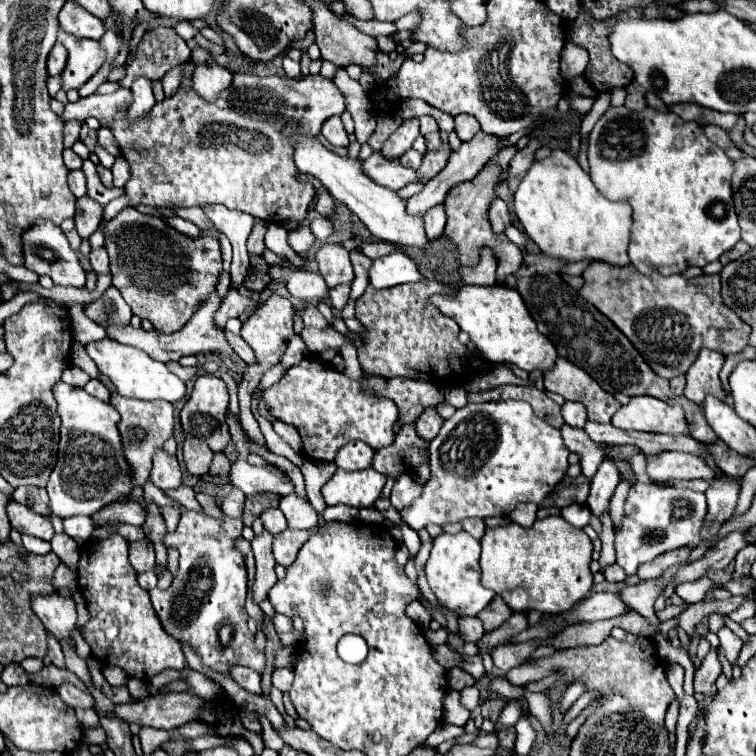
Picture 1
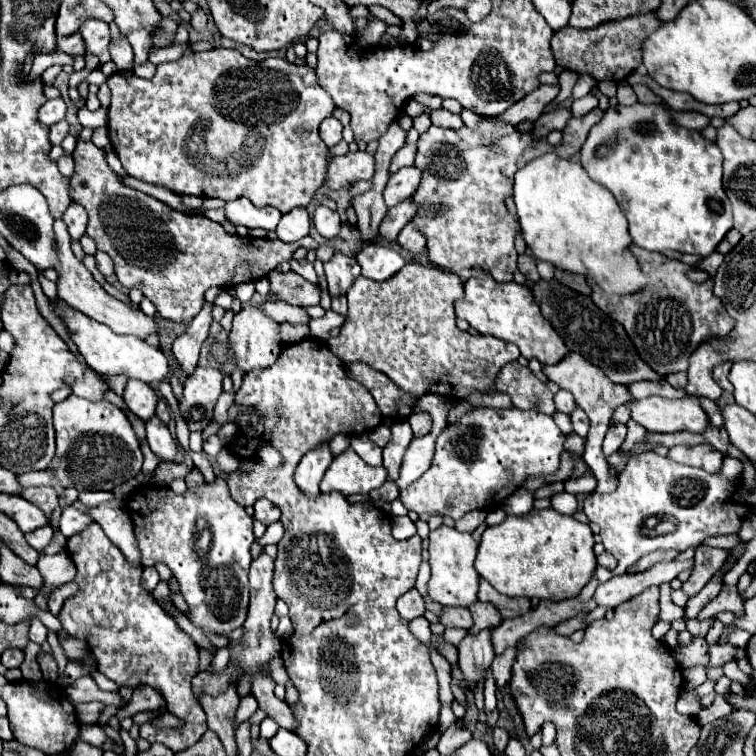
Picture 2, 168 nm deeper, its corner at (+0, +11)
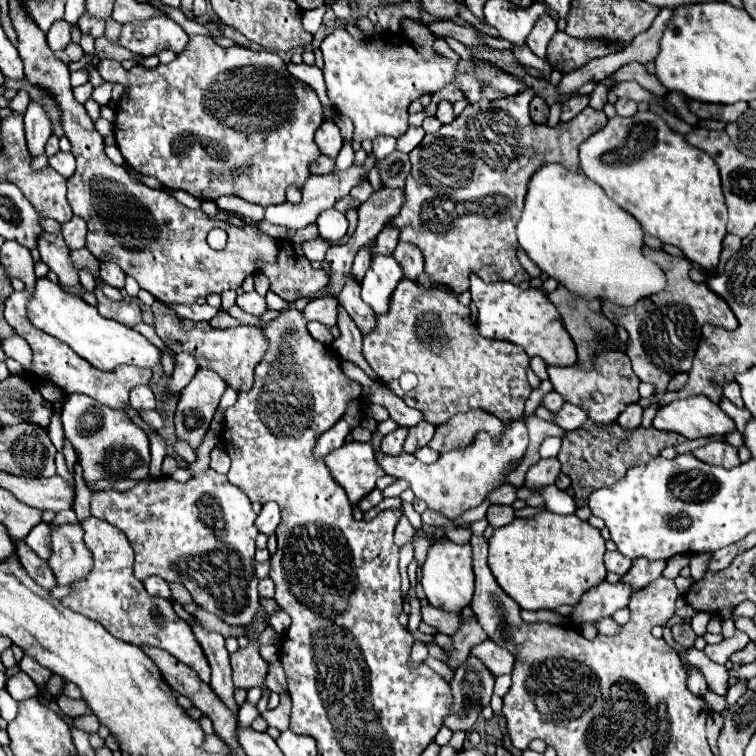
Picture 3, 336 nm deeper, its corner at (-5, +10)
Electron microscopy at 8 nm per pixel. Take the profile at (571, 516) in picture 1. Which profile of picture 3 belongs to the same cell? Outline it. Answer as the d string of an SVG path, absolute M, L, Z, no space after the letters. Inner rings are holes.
M545 486L543 488L543 498L545 498L545 508L557 514L575 514L575 502L573 498L559 490L557 486Z

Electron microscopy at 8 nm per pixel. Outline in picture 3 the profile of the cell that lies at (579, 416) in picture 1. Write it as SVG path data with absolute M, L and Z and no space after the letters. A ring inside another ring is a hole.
M549 392L549 394L543 398L541 404L543 404L547 410L551 410L551 412L559 412L561 406L565 404L565 400L563 400L561 394L557 394L557 392Z

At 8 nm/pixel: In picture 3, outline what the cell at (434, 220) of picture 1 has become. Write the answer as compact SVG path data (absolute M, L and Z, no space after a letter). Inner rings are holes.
M399 242L393 256L399 260L401 268L403 268L403 278L409 280L417 280L417 276L423 272L423 254L421 250L417 250L417 246L413 246L411 242Z

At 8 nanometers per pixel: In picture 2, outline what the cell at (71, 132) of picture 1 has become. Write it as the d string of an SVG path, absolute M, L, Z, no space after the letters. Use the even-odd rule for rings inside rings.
M60 121L56 125L50 127L50 145L60 145L62 139L68 135L68 123L66 121Z

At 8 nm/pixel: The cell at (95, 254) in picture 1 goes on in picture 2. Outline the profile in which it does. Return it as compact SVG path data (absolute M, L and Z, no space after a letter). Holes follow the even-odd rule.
M96 253L96 265L98 265L98 271L104 275L104 277L110 277L114 275L114 263L112 259L106 255L106 253Z

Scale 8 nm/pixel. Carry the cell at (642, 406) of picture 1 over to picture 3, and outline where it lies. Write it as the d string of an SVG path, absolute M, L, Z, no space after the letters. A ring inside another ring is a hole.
M693 396L661 406L653 418L653 428L695 440L715 434L725 436L735 430L735 424L715 402L705 396Z

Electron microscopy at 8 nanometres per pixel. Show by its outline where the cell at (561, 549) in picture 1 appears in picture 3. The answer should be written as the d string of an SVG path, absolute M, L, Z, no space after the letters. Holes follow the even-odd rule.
M543 510L531 518L515 518L511 524L495 528L489 540L489 568L505 594L509 594L523 610L555 610L563 604L575 606L589 588L605 580L607 572L603 566L603 554L605 540L601 538L597 528L589 526L589 522L579 520L575 514L559 516L549 510Z

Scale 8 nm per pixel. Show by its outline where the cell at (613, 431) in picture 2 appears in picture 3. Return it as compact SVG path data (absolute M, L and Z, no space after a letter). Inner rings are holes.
M631 404L631 406L627 406L625 412L619 414L617 424L619 424L621 428L625 428L625 430L635 430L635 428L639 428L639 424L641 424L641 414L643 414L641 406L639 406L639 404Z

